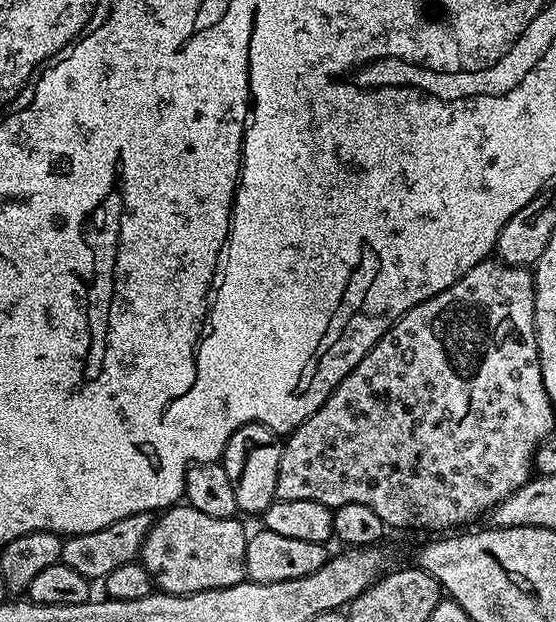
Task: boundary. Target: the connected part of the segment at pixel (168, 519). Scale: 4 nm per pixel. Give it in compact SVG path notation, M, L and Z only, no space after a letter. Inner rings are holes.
M187 504L170 506L153 521L140 549L138 561L152 575L155 589L165 594L193 594L214 588L230 588L246 578L246 544L250 534L249 531L244 531L240 521L239 517L206 516L203 512L198 512L198 508Z

